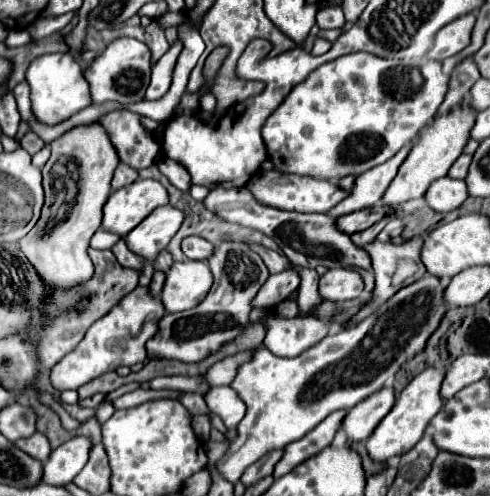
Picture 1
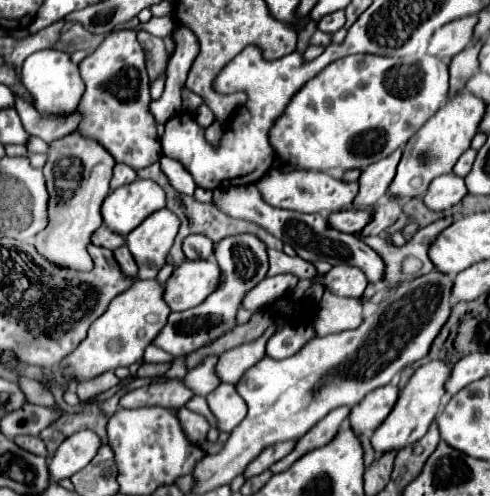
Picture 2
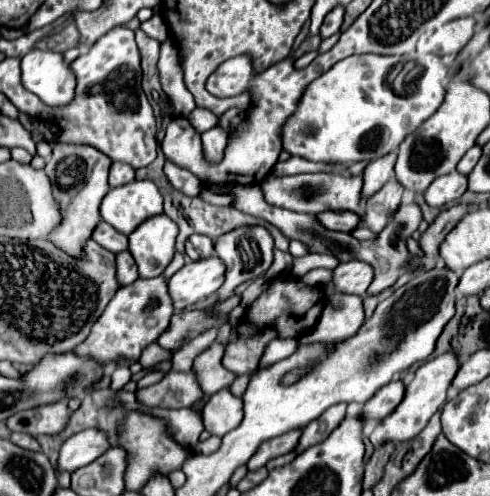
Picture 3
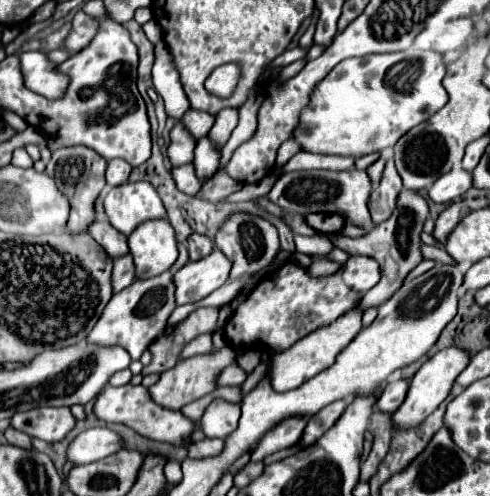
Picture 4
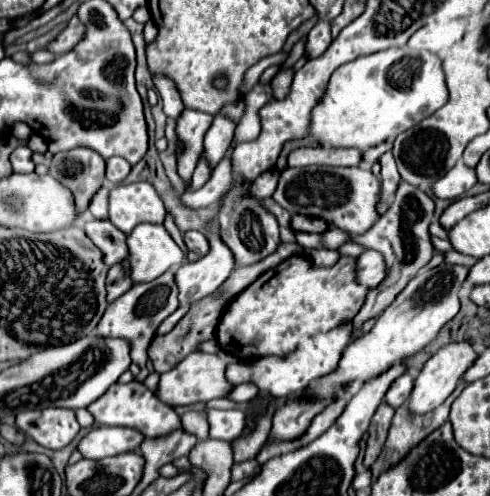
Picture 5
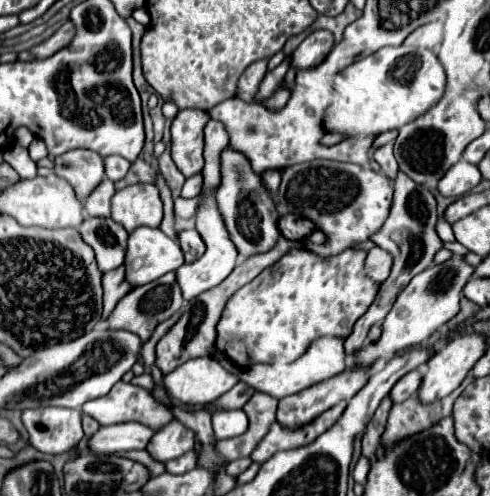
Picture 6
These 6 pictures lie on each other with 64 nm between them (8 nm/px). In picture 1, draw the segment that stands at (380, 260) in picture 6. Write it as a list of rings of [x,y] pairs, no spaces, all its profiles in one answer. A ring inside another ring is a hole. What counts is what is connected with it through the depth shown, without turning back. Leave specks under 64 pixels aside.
[[[332,268],[320,276],[318,292],[322,300],[354,300],[364,290],[362,278],[346,268]]]

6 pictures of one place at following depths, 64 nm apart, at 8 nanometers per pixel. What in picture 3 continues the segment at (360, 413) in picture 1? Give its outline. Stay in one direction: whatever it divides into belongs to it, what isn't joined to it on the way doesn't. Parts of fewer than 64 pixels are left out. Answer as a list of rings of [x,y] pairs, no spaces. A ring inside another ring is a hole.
[[[400,380],[386,384],[384,388],[380,388],[380,392],[376,392],[376,396],[372,396],[372,400],[368,400],[362,406],[360,418],[382,422],[400,404],[402,396],[404,396],[404,384]]]

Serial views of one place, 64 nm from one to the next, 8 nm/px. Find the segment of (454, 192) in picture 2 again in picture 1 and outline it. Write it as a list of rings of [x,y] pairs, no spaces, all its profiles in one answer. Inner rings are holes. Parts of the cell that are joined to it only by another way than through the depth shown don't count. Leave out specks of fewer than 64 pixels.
[[[440,178],[436,180],[428,192],[424,194],[428,206],[436,212],[450,212],[454,208],[458,208],[466,198],[466,182],[464,180],[454,180],[454,178]]]

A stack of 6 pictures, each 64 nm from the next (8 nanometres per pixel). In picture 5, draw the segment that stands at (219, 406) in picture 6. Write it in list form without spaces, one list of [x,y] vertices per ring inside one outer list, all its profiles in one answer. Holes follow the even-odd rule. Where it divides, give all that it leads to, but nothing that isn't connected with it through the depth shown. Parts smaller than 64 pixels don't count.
[[[240,384],[236,388],[232,388],[230,400],[234,400],[236,404],[246,404],[246,400],[254,398],[254,394],[258,392],[258,388],[254,384]]]

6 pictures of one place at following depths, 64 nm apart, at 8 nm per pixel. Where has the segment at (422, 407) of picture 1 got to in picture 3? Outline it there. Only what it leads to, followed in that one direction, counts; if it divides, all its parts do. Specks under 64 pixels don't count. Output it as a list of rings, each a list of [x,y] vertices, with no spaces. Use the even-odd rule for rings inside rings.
[[[450,352],[450,354],[440,354],[428,362],[424,362],[416,374],[414,374],[414,380],[406,386],[406,392],[404,392],[404,398],[402,402],[394,408],[394,412],[384,418],[376,430],[372,432],[370,436],[370,442],[378,448],[386,442],[400,442],[400,440],[412,440],[412,436],[420,434],[424,430],[424,424],[428,424],[430,416],[436,414],[436,410],[440,410],[440,406],[444,404],[446,400],[446,390],[454,378],[458,370],[458,358]]]

